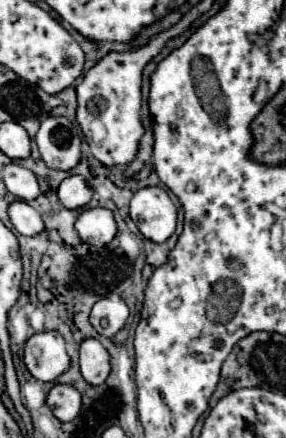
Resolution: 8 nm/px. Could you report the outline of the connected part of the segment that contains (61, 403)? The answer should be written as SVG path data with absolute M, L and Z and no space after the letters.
M55 384L49 390L47 404L61 422L69 422L81 410L81 394L69 384Z

